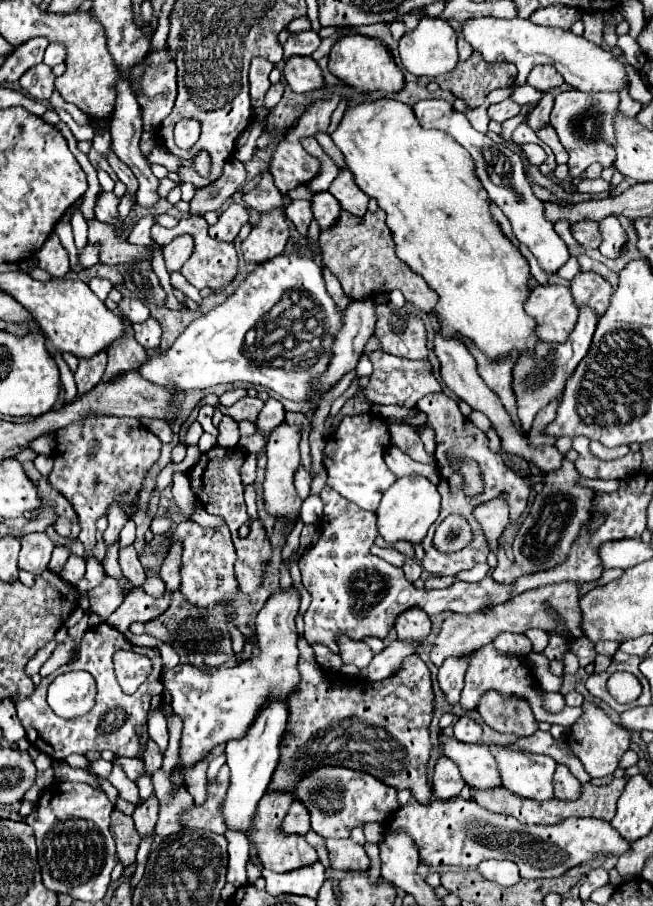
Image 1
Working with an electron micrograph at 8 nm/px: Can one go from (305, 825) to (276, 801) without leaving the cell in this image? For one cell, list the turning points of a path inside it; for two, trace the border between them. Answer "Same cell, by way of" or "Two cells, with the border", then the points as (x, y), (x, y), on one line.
Two cells, with the border (295, 798), (289, 808), (289, 813), (283, 820), (282, 827), (285, 832), (305, 835)

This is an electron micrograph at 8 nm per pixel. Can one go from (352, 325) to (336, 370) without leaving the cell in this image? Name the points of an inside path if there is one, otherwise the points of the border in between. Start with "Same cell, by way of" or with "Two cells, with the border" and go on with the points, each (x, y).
Same cell, by way of (347, 348)

